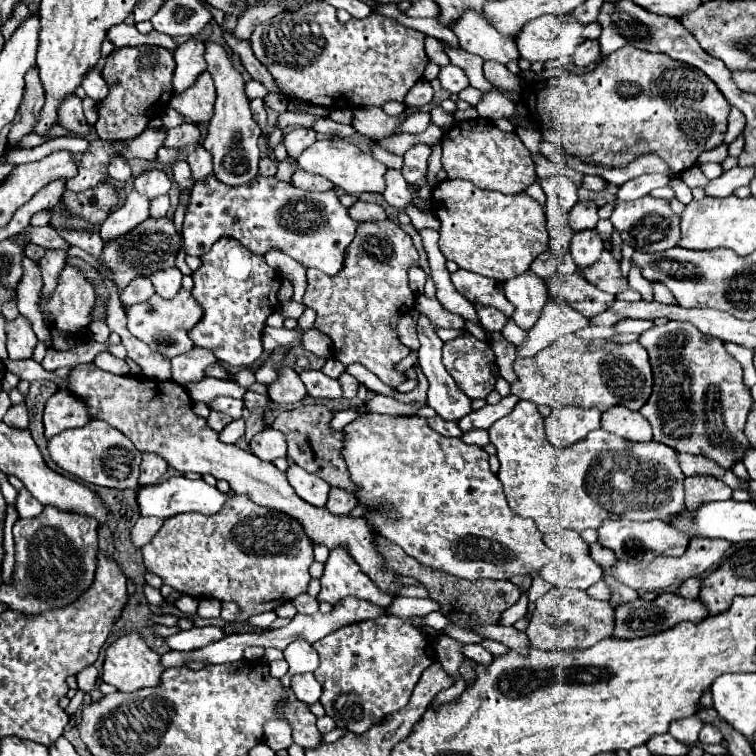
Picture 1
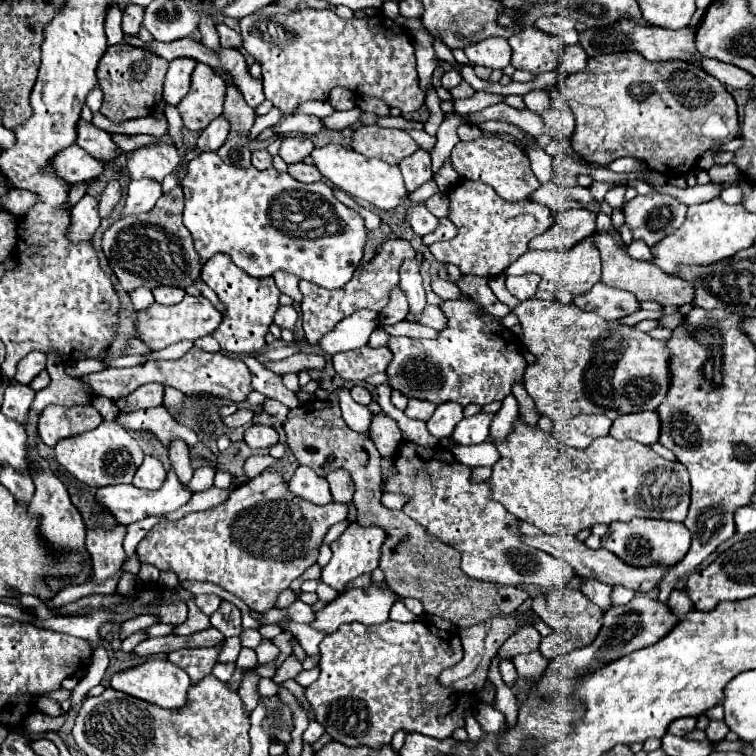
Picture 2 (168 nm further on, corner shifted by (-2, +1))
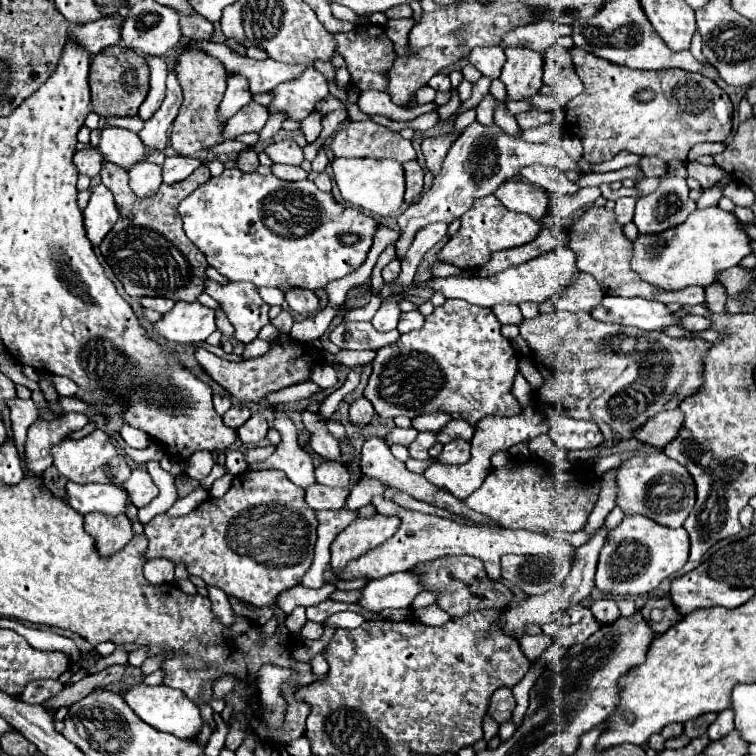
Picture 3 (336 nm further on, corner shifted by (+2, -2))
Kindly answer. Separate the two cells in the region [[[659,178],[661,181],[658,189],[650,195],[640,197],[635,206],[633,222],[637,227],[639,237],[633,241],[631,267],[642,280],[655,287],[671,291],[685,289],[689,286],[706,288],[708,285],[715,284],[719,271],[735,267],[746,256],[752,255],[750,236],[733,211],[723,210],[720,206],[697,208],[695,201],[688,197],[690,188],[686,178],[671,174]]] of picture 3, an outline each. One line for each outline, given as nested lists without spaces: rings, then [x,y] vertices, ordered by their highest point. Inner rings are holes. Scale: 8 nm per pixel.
[[[666,174],[660,178],[658,189],[636,201],[633,222],[638,234],[664,233],[684,223],[697,204],[688,197],[687,179]]]
[[[720,206],[696,208],[684,223],[664,233],[639,234],[633,241],[631,267],[646,283],[664,290],[675,291],[689,286],[706,288],[715,284],[719,271],[735,267],[752,255],[750,240],[744,224],[733,211],[723,210]]]

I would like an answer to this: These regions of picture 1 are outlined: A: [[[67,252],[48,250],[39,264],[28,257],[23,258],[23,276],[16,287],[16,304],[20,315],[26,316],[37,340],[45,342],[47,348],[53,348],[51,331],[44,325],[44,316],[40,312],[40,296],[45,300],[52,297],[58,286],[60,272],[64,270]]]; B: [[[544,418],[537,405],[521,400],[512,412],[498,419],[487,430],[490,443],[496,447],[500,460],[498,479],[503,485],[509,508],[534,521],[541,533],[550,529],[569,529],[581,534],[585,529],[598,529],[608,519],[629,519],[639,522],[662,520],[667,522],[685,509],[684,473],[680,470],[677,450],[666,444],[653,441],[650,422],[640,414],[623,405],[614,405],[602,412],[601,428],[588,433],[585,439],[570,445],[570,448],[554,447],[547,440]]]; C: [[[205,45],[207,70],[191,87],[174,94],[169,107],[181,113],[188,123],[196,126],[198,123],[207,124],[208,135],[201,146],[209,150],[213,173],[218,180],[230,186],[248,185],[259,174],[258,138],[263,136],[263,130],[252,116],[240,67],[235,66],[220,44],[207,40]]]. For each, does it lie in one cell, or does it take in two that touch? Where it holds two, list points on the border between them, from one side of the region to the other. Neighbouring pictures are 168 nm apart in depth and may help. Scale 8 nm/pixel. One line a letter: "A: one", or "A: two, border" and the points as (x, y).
A: two, border (39, 264), (43, 283), (41, 295)
B: two, border (601, 428), (630, 440), (652, 440)
C: two, border (207, 70), (216, 93), (214, 110), (207, 123)

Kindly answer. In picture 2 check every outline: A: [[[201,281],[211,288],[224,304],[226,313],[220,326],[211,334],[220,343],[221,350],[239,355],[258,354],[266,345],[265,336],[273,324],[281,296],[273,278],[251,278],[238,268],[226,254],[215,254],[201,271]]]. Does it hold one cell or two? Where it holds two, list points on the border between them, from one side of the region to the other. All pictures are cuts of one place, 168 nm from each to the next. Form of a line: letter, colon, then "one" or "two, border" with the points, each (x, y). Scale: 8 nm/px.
A: one

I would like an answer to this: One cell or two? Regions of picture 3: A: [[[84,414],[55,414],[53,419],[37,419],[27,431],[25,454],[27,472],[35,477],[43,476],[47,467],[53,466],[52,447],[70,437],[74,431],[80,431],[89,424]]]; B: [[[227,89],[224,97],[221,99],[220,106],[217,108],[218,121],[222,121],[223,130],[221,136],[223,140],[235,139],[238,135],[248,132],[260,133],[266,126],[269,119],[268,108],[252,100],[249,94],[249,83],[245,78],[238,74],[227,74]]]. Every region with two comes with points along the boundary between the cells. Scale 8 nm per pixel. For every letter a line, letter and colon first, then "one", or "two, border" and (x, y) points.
A: one
B: two, border (252, 101), (250, 100), (223, 123)

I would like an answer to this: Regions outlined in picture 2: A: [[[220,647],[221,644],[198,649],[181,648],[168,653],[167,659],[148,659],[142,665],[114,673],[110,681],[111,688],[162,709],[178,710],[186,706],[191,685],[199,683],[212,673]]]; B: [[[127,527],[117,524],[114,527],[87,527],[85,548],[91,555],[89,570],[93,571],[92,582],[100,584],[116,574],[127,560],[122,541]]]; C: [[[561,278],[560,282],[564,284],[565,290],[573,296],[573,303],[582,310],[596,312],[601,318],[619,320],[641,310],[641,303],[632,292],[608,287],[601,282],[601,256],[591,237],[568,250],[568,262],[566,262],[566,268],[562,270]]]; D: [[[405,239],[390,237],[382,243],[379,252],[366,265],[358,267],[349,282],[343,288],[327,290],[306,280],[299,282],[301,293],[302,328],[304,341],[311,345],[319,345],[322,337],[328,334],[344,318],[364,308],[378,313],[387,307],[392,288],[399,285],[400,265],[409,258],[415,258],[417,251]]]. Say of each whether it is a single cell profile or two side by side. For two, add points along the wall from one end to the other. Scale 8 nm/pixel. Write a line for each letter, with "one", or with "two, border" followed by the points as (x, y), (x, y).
A: two, border (167, 660), (180, 667), (189, 678), (191, 684)
B: one
C: two, border (600, 282), (598, 281), (587, 292), (573, 297)
D: one

